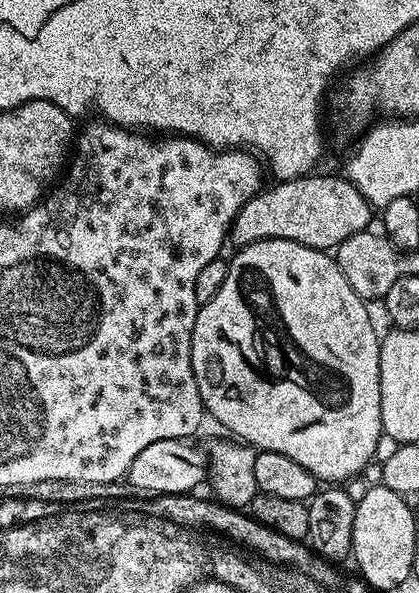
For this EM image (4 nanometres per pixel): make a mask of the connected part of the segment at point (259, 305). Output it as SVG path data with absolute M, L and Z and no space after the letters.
M269 239L267 241L258 241L252 245L244 245L238 250L239 253L235 258L230 258L227 266L227 274L225 275L225 283L221 283L221 291L217 291L217 295L213 295L213 299L202 302L199 307L199 314L195 320L193 327L193 339L191 340L191 362L193 363L193 375L197 379L197 391L203 400L204 410L208 414L211 413L232 433L232 438L238 439L240 442L246 443L248 446L254 447L256 450L268 453L269 451L277 451L281 455L289 455L289 459L293 459L297 463L301 463L301 467L305 467L305 471L312 473L319 483L347 483L350 477L355 477L371 460L375 457L375 452L379 449L379 441L383 437L383 424L381 423L381 367L379 366L379 342L380 334L375 334L375 325L371 322L371 313L368 302L357 295L357 291L353 291L353 287L349 287L349 279L345 279L345 275L341 275L339 264L335 261L334 256L330 252L322 249L314 249L313 247L305 247L301 243L293 243L285 239Z

